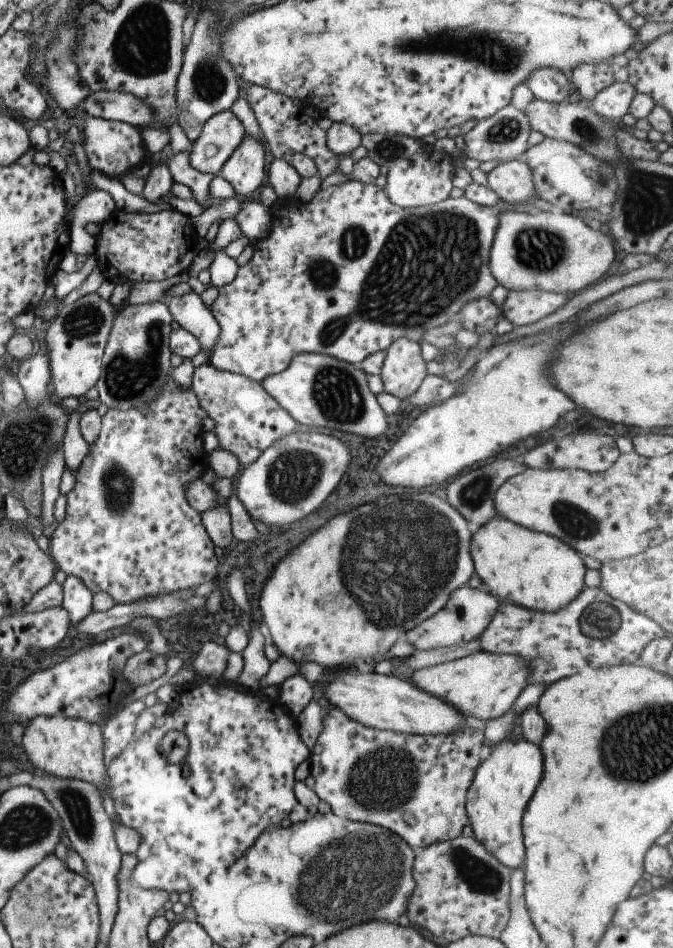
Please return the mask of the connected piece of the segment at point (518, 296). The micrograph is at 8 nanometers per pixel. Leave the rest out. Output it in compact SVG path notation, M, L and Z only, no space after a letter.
M509 290L502 304L501 314L508 318L514 327L526 326L563 307L566 301L568 299L565 295L552 291Z

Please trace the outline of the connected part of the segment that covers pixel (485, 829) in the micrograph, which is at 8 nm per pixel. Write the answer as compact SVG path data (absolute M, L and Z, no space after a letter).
M511 734L498 741L488 756L475 770L470 788L466 795L466 812L472 826L474 838L481 842L502 864L511 870L522 866L525 860L525 844L522 834L522 819L526 804L532 798L538 782L542 780L542 752L539 744L527 741L522 735L514 739Z

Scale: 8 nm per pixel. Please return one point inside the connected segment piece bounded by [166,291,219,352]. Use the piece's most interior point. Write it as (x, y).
(189, 310)

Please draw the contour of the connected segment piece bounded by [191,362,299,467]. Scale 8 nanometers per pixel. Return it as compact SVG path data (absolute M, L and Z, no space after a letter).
M207 362L194 369L191 387L200 406L216 422L213 432L220 440L220 448L236 454L243 467L253 463L271 444L298 430L296 419L259 382L244 375L218 370Z

